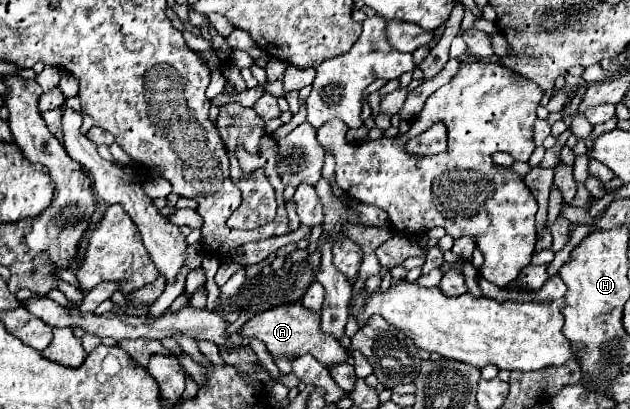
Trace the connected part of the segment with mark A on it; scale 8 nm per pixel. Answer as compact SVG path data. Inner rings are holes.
M291 303L291 305L279 305L275 309L267 309L265 313L255 315L253 319L249 319L243 327L241 327L241 335L245 339L249 337L257 337L267 351L271 353L273 359L277 357L285 357L285 359L297 359L305 353L313 355L321 365L331 367L331 365L339 365L347 359L347 351L341 347L341 343L325 333L321 333L321 319L311 313L309 309L305 309L301 303Z

